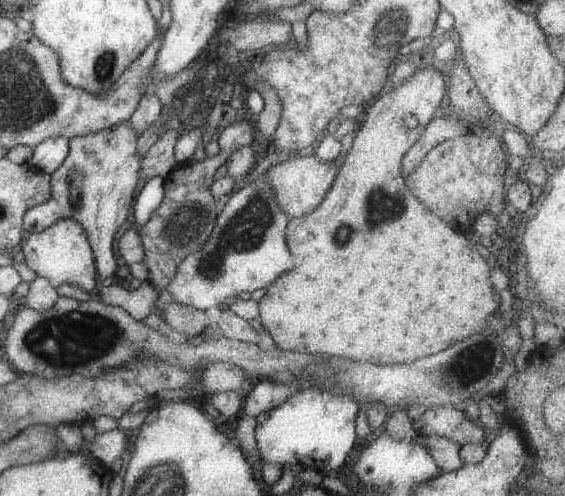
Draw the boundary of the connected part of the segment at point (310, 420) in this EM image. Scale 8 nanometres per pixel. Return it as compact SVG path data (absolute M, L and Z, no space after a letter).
M299 389L283 403L255 418L254 437L264 463L302 466L325 474L343 463L353 445L358 403L349 395L333 395L321 389Z

